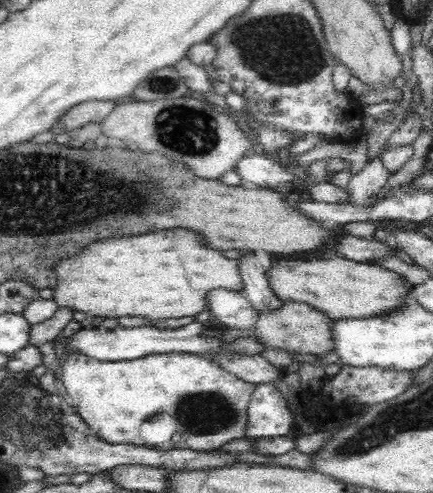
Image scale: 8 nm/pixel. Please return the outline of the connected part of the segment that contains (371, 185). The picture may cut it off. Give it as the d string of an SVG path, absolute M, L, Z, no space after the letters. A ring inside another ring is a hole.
M379 156L373 162L367 163L358 173L352 174L346 187L347 200L355 206L367 206L373 201L373 196L379 192L386 179L391 179L392 174L383 167Z

